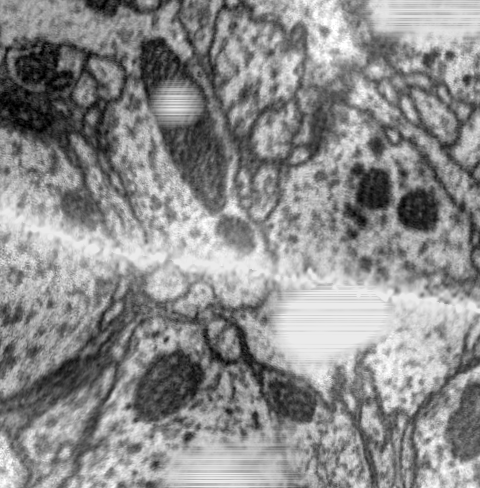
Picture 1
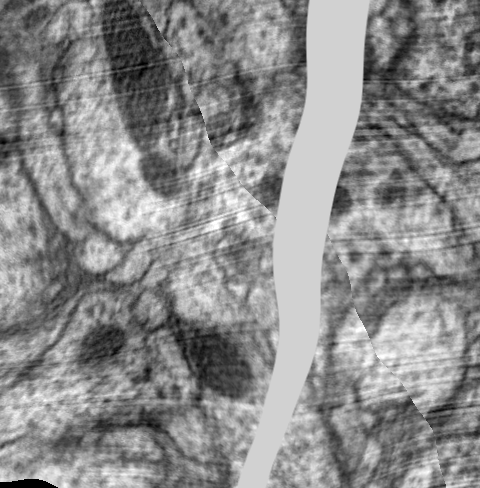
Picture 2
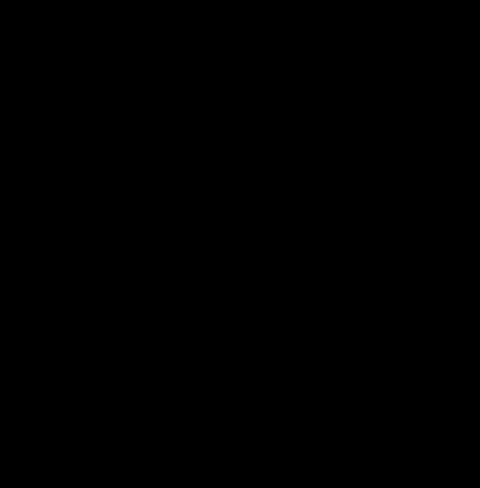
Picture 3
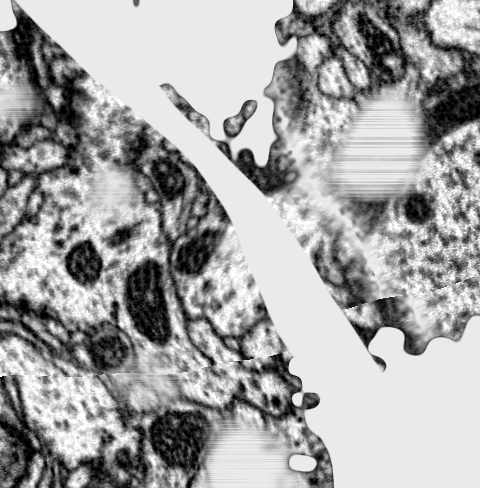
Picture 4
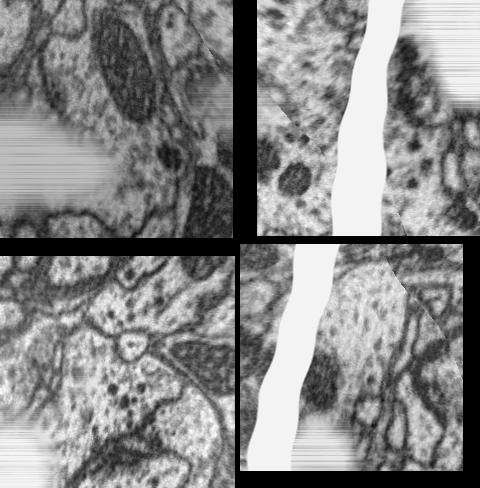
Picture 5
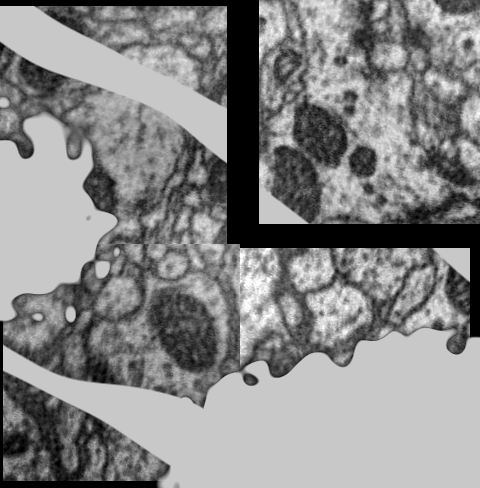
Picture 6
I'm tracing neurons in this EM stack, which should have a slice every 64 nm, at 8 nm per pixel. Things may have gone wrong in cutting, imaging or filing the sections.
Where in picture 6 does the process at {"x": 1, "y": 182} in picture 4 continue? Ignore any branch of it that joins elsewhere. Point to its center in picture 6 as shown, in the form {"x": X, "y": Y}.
{"x": 472, "y": 115}

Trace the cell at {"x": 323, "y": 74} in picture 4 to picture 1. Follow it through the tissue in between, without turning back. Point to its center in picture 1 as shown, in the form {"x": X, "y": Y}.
{"x": 108, "y": 75}

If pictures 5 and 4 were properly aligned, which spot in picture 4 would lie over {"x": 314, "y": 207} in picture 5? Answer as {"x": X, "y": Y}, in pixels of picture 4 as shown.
{"x": 64, "y": 293}

